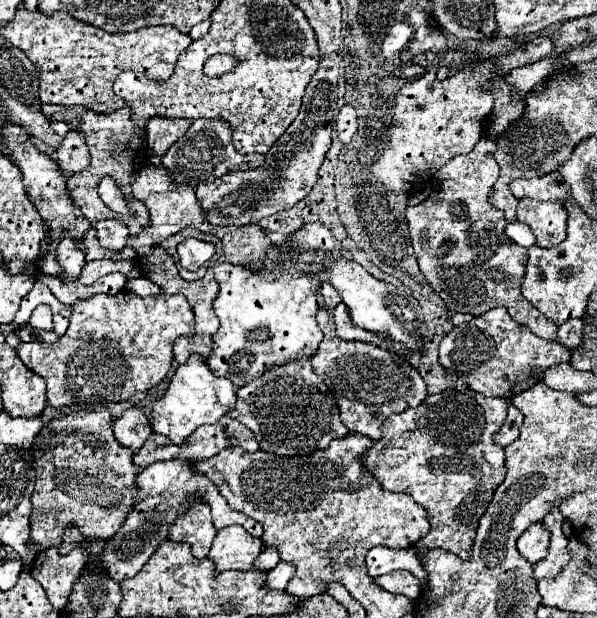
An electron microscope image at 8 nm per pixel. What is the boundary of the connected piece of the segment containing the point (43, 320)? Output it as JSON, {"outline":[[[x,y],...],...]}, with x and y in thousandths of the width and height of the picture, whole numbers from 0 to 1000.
{"outline":[[[65,492],[49,521],[45,524],[35,524],[28,531],[39,531],[39,528],[52,528],[52,531],[62,531],[62,534],[89,534],[89,521],[85,521],[85,498],[79,492]]]}

